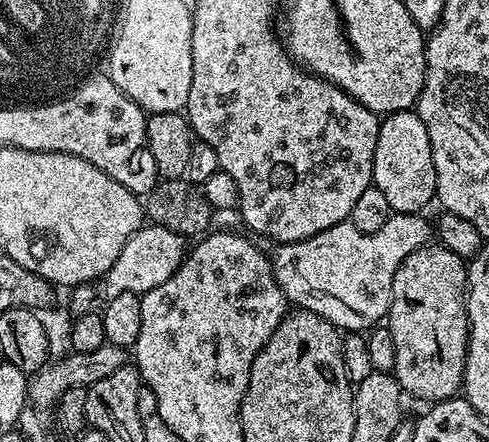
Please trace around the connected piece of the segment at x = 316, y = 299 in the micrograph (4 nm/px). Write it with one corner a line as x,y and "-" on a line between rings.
392,213
391,218
385,223
385,227
381,227
375,233
362,233
361,231
357,231
357,227
353,227
350,220
345,220
340,225
334,225
325,231
321,231
317,235
313,235
307,241
288,241
280,244
278,248
276,248
279,250
277,250
276,253
273,253
273,256
271,257
271,269
275,273
277,283
281,287
281,291
288,302
294,303
298,308
307,309
311,313
321,315
326,321
330,321
331,324
340,331
367,331
372,327
378,326
387,316
387,308
391,306
393,275
397,271
397,267
401,267
401,263
406,257
413,255
413,251
423,248
424,245
432,240
433,225
432,222
430,225
425,218
426,216
417,213

